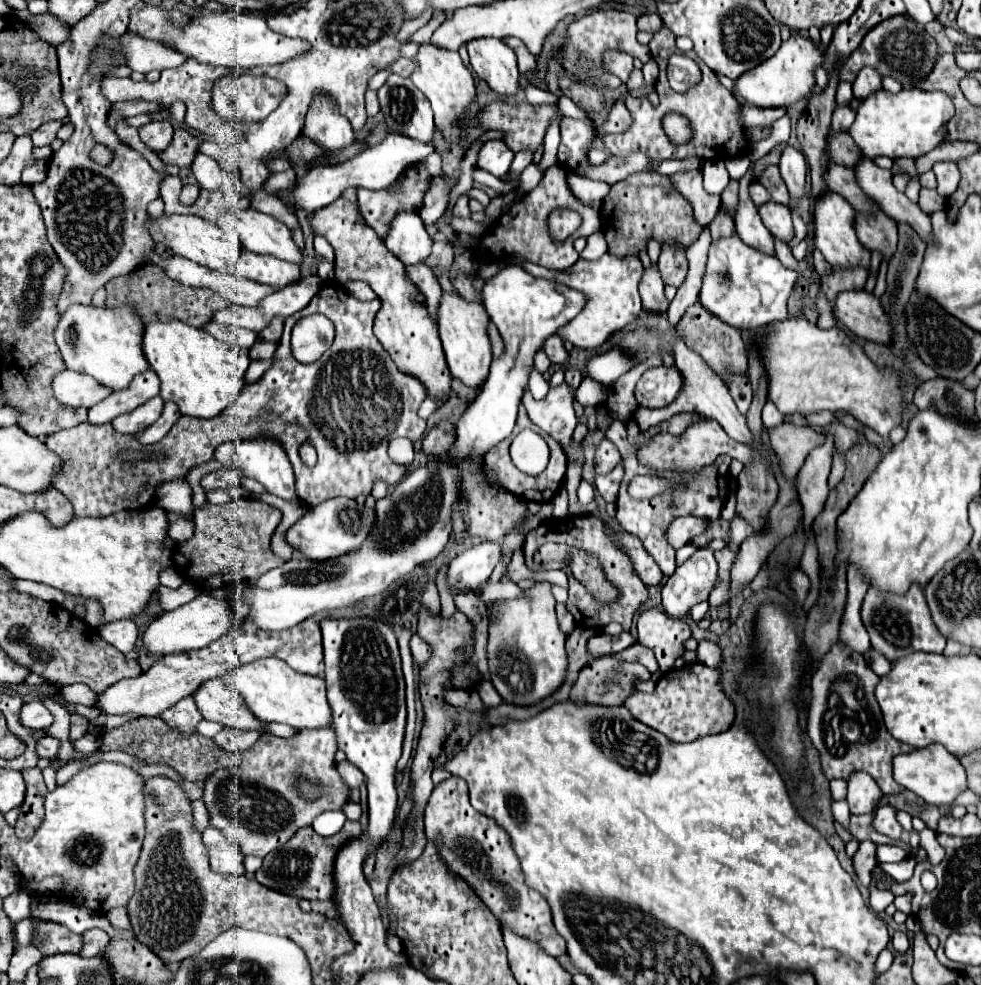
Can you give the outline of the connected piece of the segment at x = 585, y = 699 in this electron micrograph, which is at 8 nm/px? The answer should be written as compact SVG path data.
M601 656L595 658L579 672L577 682L571 688L569 700L577 704L597 704L597 706L623 706L625 700L635 692L637 680L649 680L651 672L637 662L625 662L615 656Z

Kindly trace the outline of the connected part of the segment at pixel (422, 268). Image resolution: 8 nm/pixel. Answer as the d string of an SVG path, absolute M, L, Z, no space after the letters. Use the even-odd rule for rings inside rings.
M422 263L409 265L405 267L405 276L427 296L426 305L429 316L435 316L433 322L437 323L437 309L442 297L442 289L432 269Z

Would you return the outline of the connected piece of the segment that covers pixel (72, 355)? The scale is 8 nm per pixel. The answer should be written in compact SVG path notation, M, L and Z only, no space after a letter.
M73 304L65 310L55 328L55 342L69 370L89 374L97 382L113 390L123 390L129 386L135 374L145 372L149 368L141 350L143 332L145 324L137 310L129 304L117 308Z

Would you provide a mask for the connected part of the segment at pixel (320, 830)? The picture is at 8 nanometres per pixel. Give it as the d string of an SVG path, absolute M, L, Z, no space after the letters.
M325 812L325 814L319 814L311 826L321 836L333 836L343 828L343 824L345 824L343 812Z

